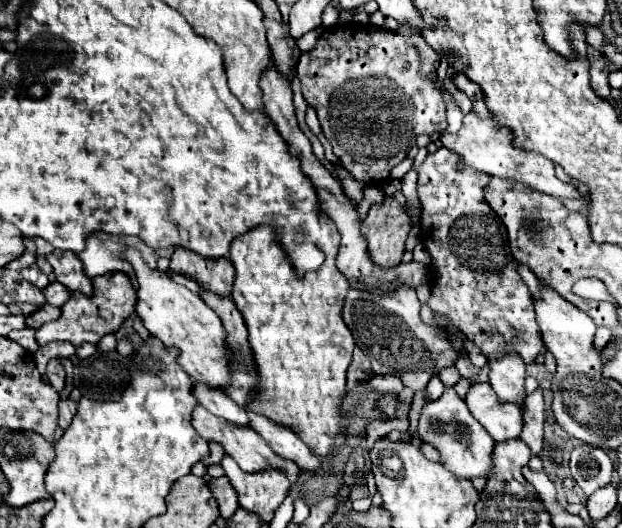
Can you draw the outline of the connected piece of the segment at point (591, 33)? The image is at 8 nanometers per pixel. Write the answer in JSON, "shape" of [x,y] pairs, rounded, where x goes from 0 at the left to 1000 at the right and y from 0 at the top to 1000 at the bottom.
{"shape":[[[945,47],[941,59],[944,83],[957,89],[960,95],[966,95],[973,83],[973,70],[965,53]]]}

